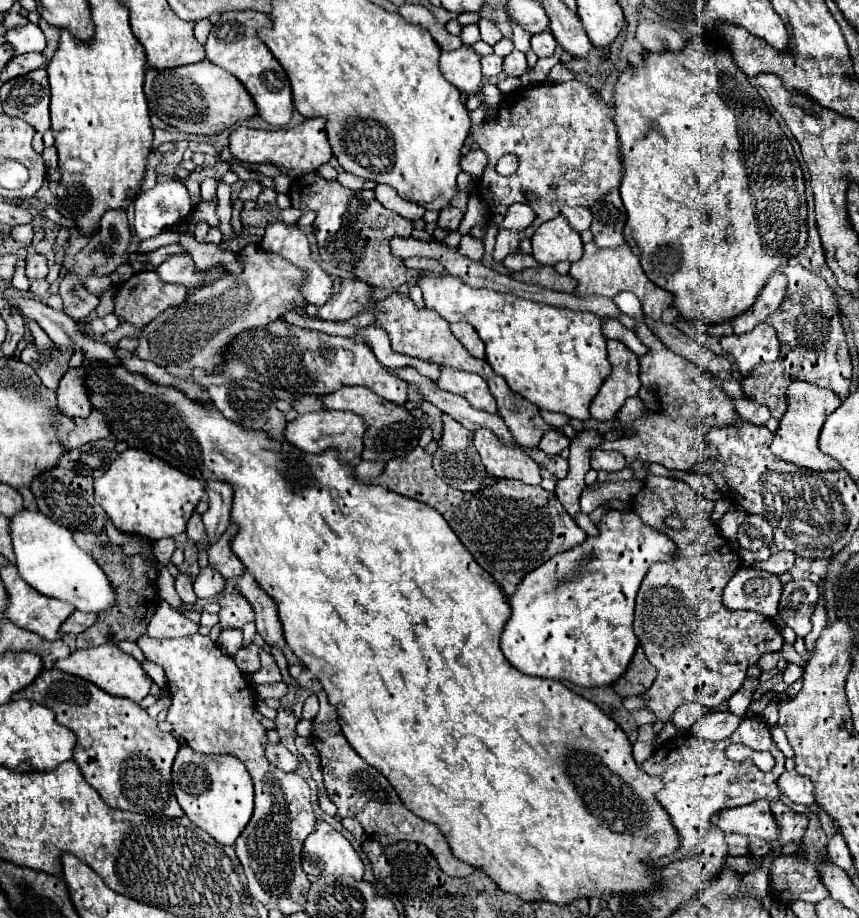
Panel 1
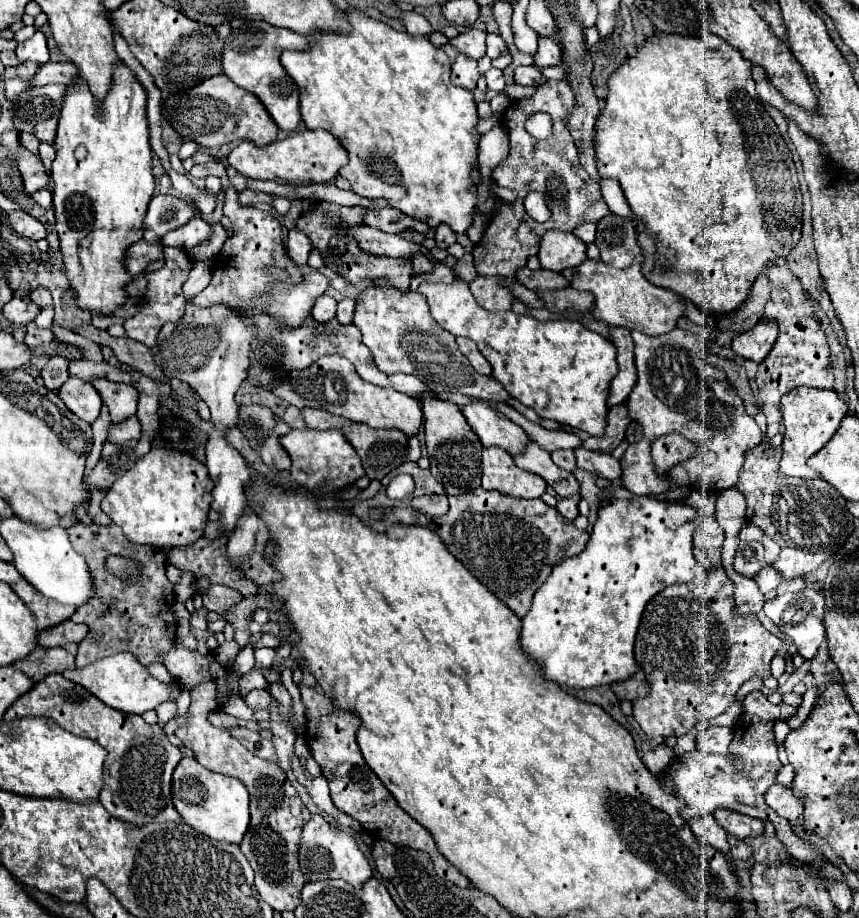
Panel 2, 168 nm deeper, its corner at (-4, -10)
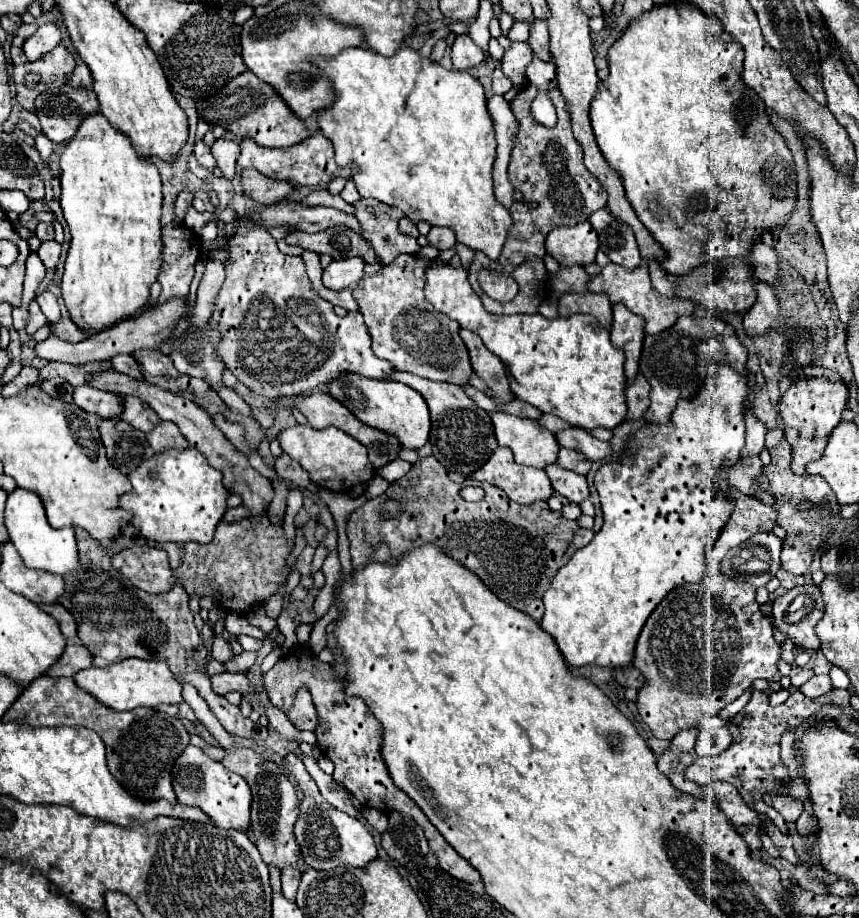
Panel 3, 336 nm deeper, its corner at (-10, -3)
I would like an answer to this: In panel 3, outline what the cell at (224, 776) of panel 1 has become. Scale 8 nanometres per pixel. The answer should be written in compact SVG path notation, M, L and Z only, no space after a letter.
M187 746L183 754L175 760L173 790L177 802L187 806L199 806L219 828L223 830L247 830L251 818L251 790L249 784L235 772L227 770L221 762L211 760L201 748Z

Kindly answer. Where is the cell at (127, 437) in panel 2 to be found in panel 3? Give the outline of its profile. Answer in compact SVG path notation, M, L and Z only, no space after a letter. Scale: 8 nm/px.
M161 422L161 426L157 426L153 432L149 432L147 440L149 440L151 448L155 448L155 452L167 450L167 448L189 448L189 442L179 432L179 428L175 424L167 424L167 422Z

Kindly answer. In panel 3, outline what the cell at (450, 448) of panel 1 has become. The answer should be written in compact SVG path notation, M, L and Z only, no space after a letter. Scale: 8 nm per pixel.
M393 370L389 380L407 384L425 398L429 412L431 412L431 438L429 438L429 442L433 446L433 456L447 470L471 474L477 468L481 468L489 460L493 450L499 446L495 440L491 416L483 408L479 408L459 386L447 384L447 382L431 382L427 378L415 376L411 372L401 372L401 370Z

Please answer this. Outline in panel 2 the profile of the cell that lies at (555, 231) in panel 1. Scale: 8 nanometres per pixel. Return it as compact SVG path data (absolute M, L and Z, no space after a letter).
M547 231L539 243L539 263L549 271L563 271L567 267L577 267L587 259L587 245L565 231Z

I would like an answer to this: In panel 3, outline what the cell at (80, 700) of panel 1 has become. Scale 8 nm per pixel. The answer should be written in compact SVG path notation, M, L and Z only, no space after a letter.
M41 676L19 694L19 698L11 704L11 708L3 714L1 720L27 724L31 728L85 726L89 730L95 730L105 742L111 774L127 792L131 792L131 796L143 800L177 800L171 786L171 768L177 756L189 744L189 732L177 718L171 718L153 708L117 712L99 704L91 694L83 692L73 678Z

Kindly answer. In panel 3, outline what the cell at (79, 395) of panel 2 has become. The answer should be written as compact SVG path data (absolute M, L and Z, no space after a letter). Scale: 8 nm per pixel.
M87 384L75 388L75 404L85 412L99 414L101 418L119 418L123 414L123 400L115 394L91 388Z

